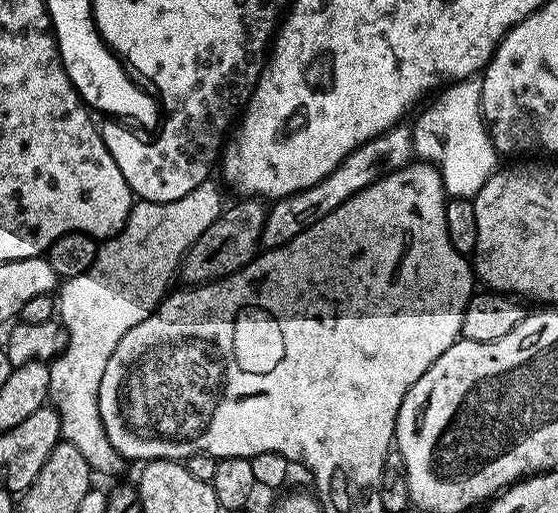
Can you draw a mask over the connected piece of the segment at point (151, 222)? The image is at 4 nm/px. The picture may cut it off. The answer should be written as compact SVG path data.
M214 179L200 183L200 187L188 191L184 199L139 200L131 209L126 226L116 236L101 242L92 267L88 267L88 271L80 275L65 278L57 290L56 313L62 328L66 330L66 346L62 353L49 362L49 400L58 412L62 428L61 440L72 443L72 447L77 447L80 455L88 459L90 468L95 474L107 473L108 476L114 477L128 468L126 458L120 455L120 451L116 451L116 447L112 447L112 443L108 443L108 435L104 431L104 423L98 411L100 379L104 375L104 367L112 351L116 351L116 343L120 343L120 339L124 339L124 335L128 335L128 331L132 331L136 323L144 323L144 319L152 315L152 311L166 296L171 288L170 280L179 272L182 258L190 250L190 245L196 243L196 239L200 239L200 235L204 235L204 231L208 231L208 227L212 227L214 220L222 214L223 190L220 185L218 190L217 184L219 185L219 182Z

